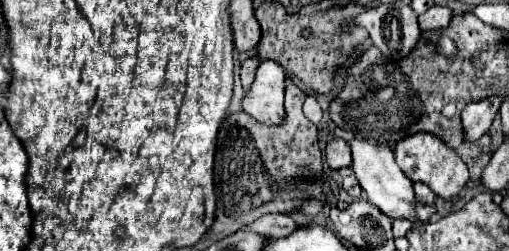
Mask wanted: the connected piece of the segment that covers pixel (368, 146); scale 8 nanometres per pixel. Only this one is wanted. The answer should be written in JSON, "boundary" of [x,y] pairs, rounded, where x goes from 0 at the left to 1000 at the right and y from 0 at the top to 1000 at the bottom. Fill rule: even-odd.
{"boundary":[[[690,554],[686,562],[690,602],[694,602],[694,689],[705,713],[721,793],[741,817],[760,865],[768,873],[804,873],[804,880],[843,880],[855,857],[851,817],[827,817],[811,785],[811,729],[796,689],[780,665],[776,618],[768,578],[752,562],[733,562],[733,554]]]}

